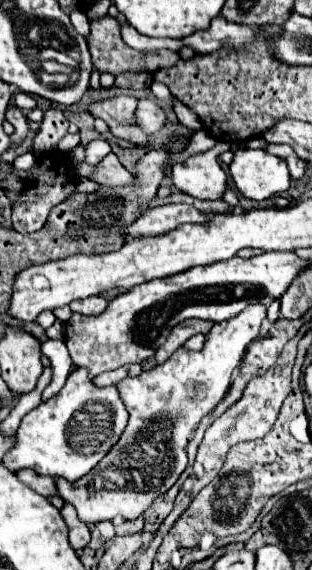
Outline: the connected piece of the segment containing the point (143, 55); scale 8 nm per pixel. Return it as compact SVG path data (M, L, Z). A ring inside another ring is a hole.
M102 16L98 20L92 20L90 22L90 34L88 34L88 46L90 46L90 54L92 54L92 62L94 62L94 68L104 74L104 72L110 72L112 76L118 76L122 72L140 72L140 70L146 70L146 72L156 72L160 68L168 68L172 64L176 64L180 60L178 52L172 52L172 50L154 50L154 52L140 52L140 50L134 50L130 46L124 44L124 40L120 38L120 24L116 18L112 16Z

